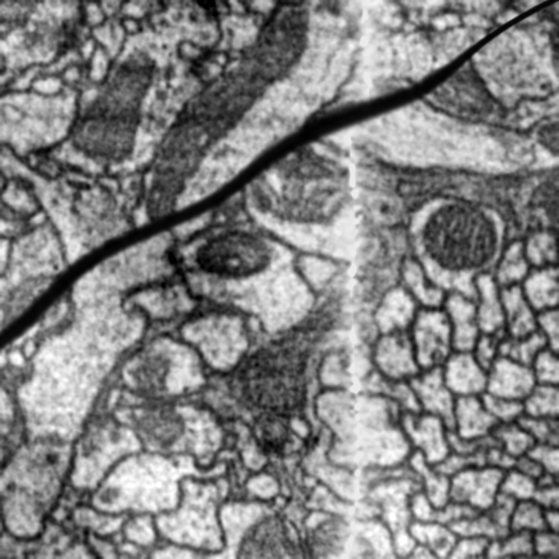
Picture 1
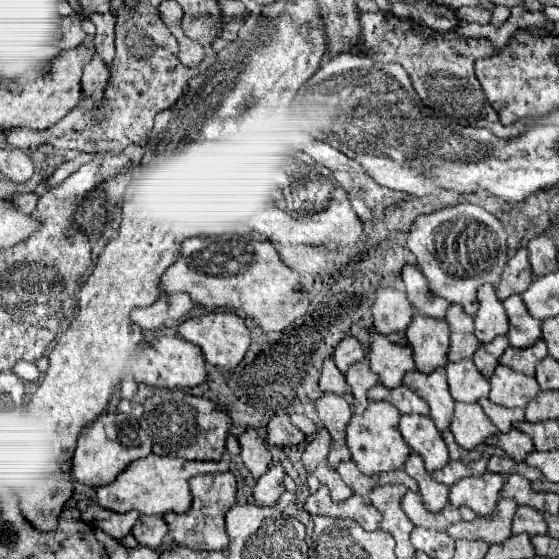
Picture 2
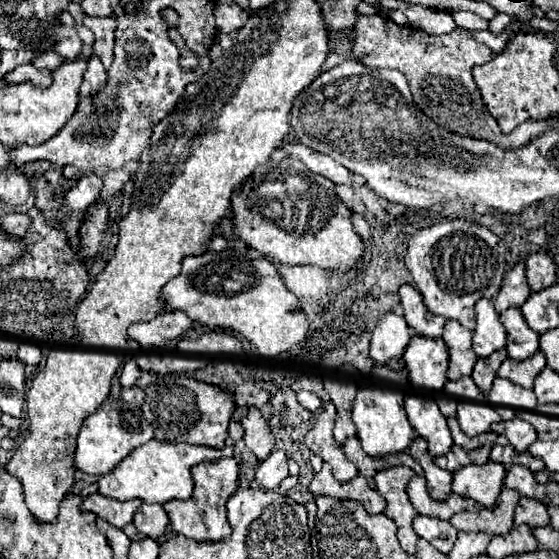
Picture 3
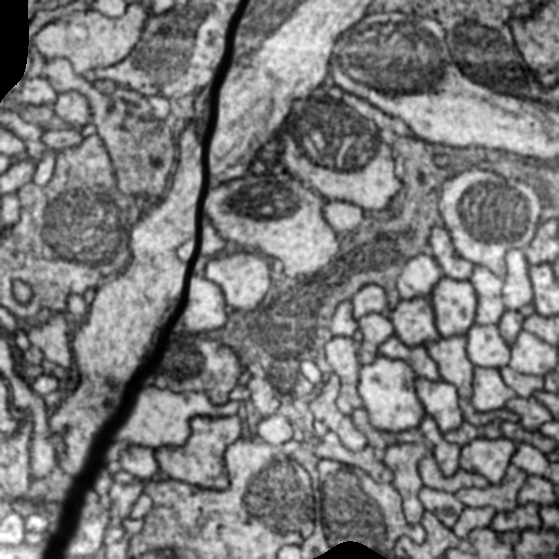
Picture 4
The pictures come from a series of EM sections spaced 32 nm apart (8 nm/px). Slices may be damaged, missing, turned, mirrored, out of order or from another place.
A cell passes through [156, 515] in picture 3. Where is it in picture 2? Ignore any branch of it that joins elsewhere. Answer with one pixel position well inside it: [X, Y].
[150, 530]

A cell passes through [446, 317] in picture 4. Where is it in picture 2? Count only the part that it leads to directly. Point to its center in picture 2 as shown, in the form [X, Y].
[430, 339]

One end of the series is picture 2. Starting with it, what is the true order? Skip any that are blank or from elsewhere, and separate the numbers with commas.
2, 3, 4, 1

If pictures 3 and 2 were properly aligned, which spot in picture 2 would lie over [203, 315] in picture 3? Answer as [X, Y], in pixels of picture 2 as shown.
[206, 296]

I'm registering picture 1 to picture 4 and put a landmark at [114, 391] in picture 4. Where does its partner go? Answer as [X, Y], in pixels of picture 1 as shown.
[58, 445]

